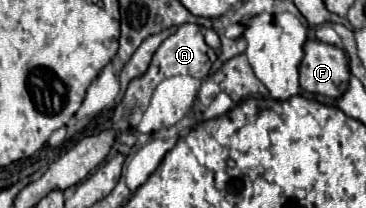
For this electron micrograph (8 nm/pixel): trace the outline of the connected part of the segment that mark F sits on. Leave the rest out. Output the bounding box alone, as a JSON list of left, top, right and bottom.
[300,38,350,100]

